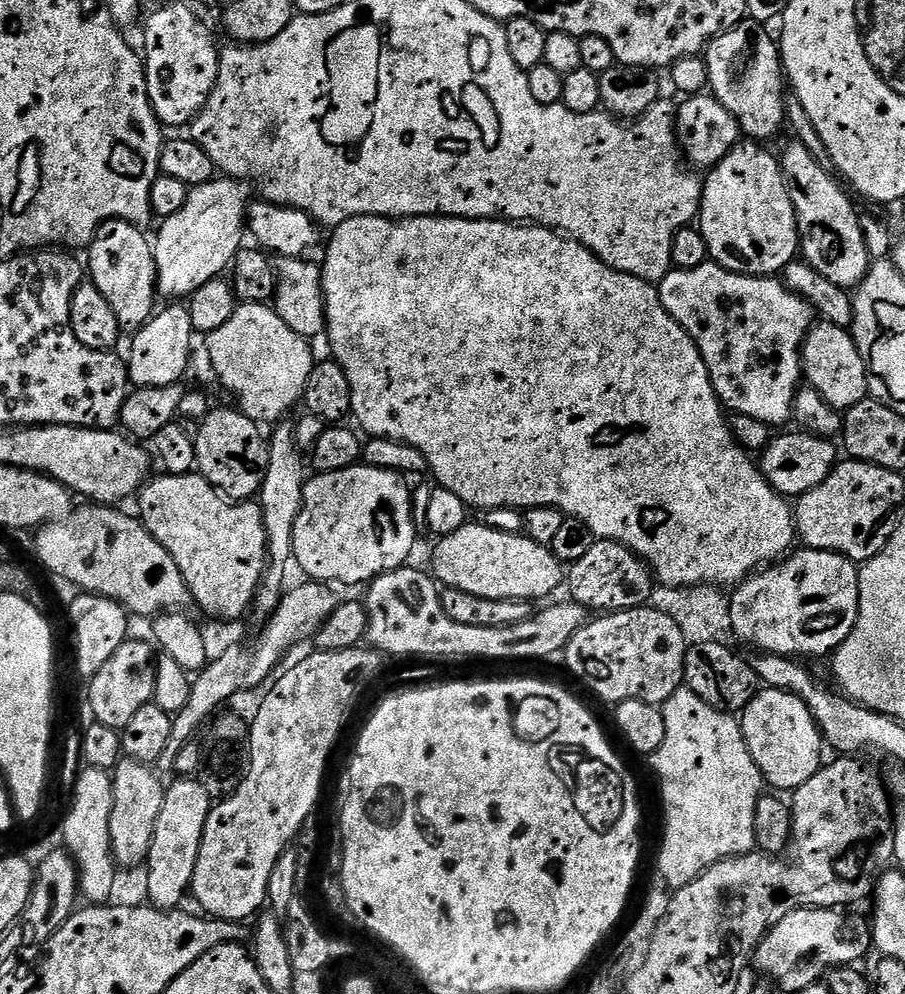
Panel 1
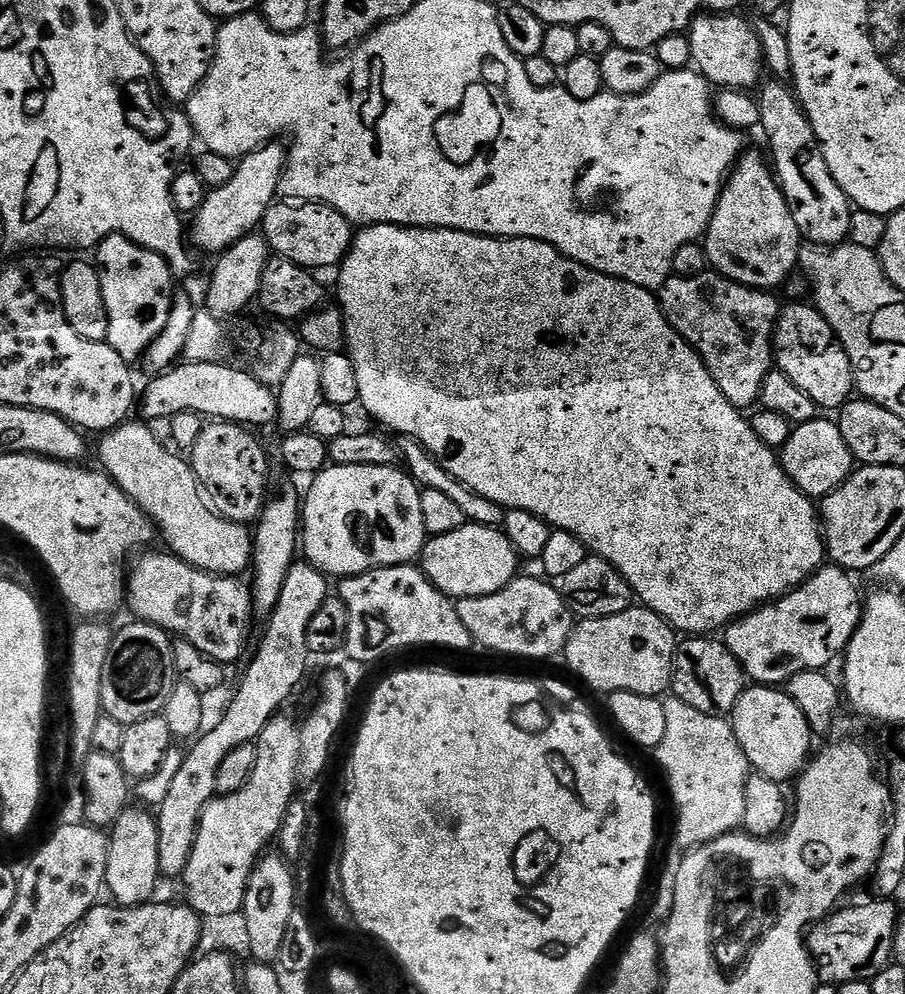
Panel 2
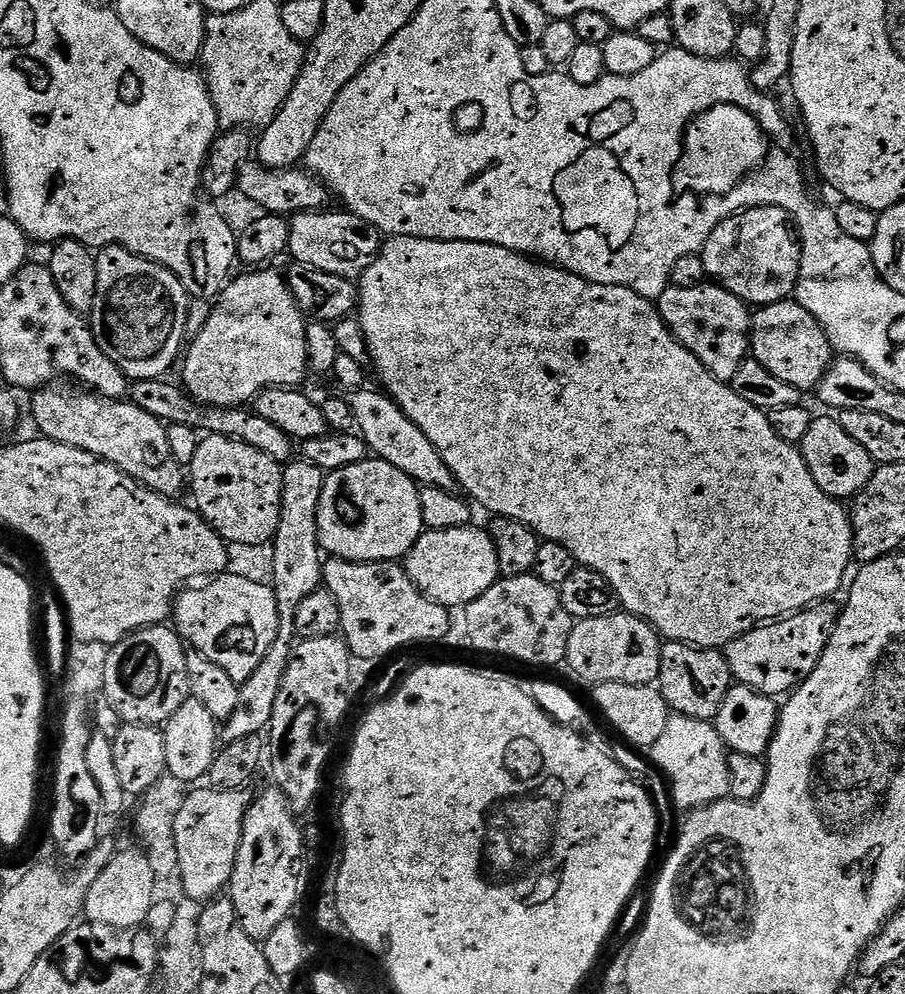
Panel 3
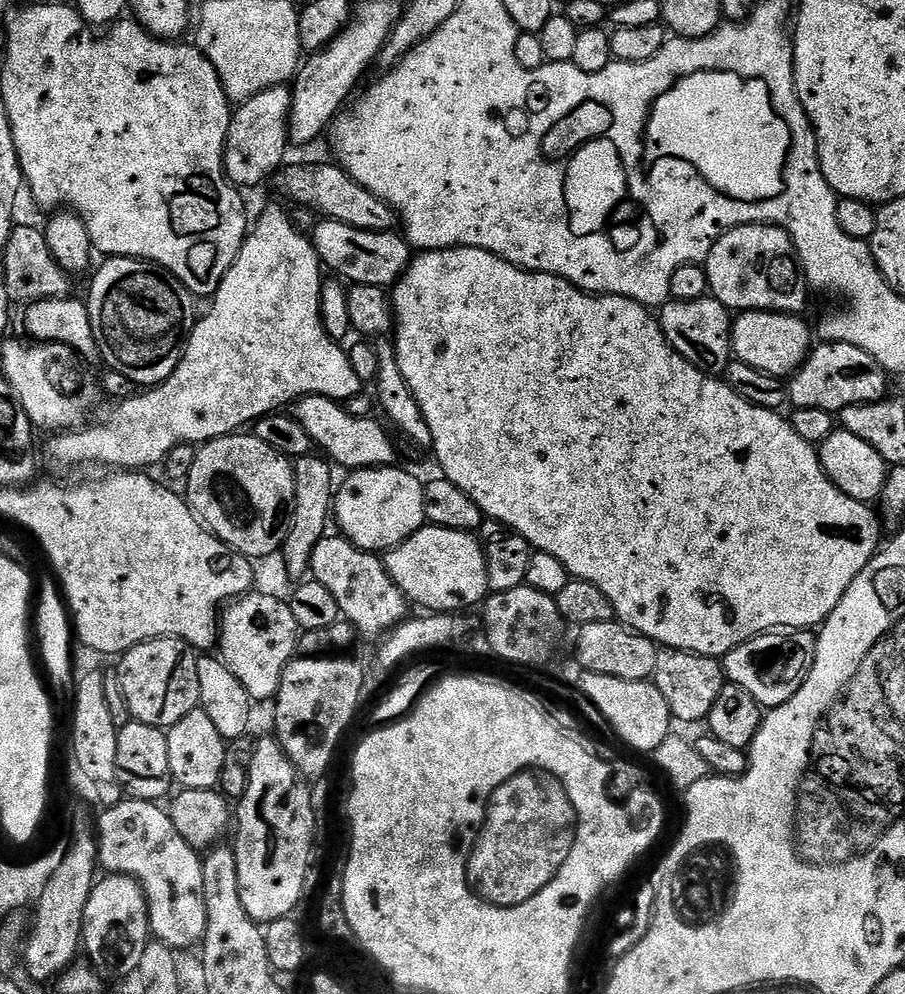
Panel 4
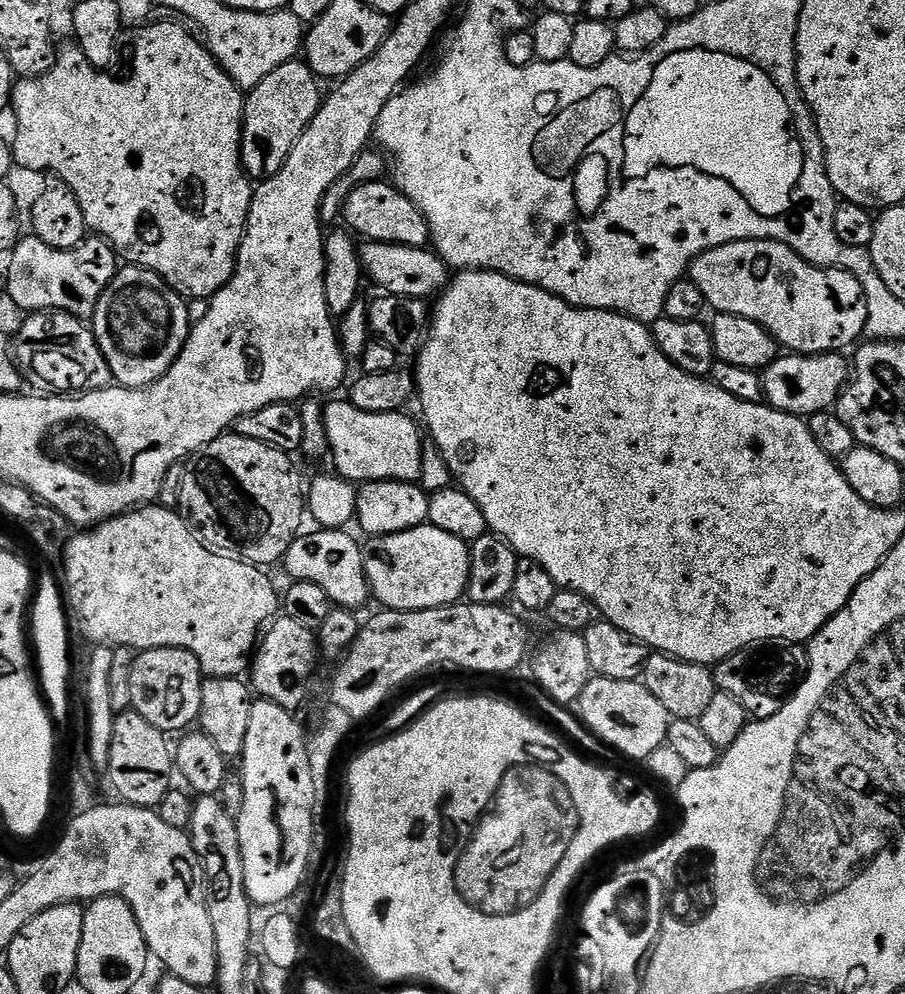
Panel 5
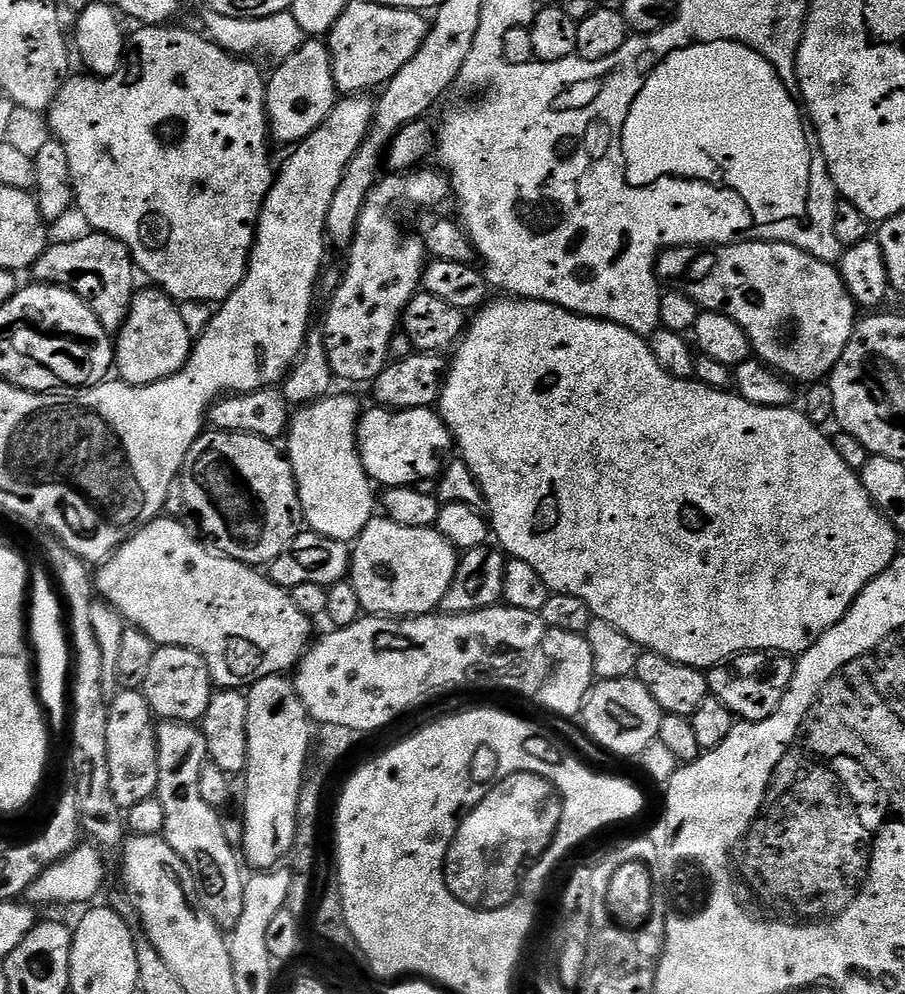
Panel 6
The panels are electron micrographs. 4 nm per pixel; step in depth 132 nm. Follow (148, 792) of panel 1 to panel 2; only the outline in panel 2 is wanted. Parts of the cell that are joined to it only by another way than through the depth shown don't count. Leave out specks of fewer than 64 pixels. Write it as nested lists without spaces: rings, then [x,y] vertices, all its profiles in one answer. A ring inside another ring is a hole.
[[[129,806],[110,829],[104,879],[107,895],[112,895],[116,899],[113,901],[120,906],[146,904],[155,897],[152,895],[156,892],[159,880],[162,880],[162,873],[158,862],[158,826],[155,815],[147,807]]]

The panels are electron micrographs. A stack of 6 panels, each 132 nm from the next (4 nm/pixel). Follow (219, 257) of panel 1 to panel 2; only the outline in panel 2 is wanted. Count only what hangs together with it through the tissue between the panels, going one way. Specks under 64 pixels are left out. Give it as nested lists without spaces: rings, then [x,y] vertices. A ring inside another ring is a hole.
[[[280,142],[261,144],[249,156],[243,157],[236,164],[236,172],[230,182],[226,182],[226,186],[211,189],[196,211],[190,224],[191,241],[193,238],[197,246],[206,252],[219,254],[244,236],[253,235],[263,225],[266,210],[277,199],[286,165],[288,148],[280,145]]]

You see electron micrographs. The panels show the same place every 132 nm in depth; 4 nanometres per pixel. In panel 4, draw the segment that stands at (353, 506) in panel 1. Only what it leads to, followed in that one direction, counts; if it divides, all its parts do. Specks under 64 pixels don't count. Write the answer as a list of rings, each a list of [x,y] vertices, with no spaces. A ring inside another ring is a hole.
[[[400,466],[362,468],[351,473],[334,496],[334,524],[345,540],[363,552],[383,553],[425,527],[424,484],[416,476],[403,472]]]

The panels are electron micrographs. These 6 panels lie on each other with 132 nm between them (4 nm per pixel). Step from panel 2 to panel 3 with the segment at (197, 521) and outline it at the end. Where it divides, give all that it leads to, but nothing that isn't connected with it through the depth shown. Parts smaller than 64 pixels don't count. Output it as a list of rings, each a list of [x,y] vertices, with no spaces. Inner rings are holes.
[[[49,386],[39,389],[32,400],[32,416],[40,427],[39,435],[45,440],[62,442],[66,446],[74,446],[78,450],[86,450],[122,470],[130,478],[134,478],[145,488],[154,490],[158,494],[169,498],[179,497],[179,492],[186,488],[185,465],[174,458],[174,450],[170,450],[170,438],[163,420],[154,418],[154,414],[146,414],[137,404],[127,399],[107,400],[105,396],[98,396],[88,390],[71,392],[61,386]]]

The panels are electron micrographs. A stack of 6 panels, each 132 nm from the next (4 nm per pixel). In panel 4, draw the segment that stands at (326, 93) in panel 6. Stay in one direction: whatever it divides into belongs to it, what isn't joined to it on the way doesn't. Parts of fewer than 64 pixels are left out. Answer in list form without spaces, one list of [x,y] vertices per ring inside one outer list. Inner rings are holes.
[[[281,86],[265,88],[233,111],[224,147],[224,172],[237,189],[263,185],[280,171],[285,163],[284,155],[290,149],[288,119],[291,105],[291,87]]]

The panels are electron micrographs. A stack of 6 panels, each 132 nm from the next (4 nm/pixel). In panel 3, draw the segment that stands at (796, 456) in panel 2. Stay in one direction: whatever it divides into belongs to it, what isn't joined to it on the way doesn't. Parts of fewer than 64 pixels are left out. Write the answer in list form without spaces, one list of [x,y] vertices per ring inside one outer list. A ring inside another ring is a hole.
[[[832,414],[817,415],[812,421],[806,438],[802,438],[799,450],[810,474],[814,474],[814,482],[828,496],[841,502],[848,502],[859,495],[860,491],[870,482],[877,470],[877,463],[866,454],[863,446],[858,446],[846,430],[842,430],[839,419]]]

